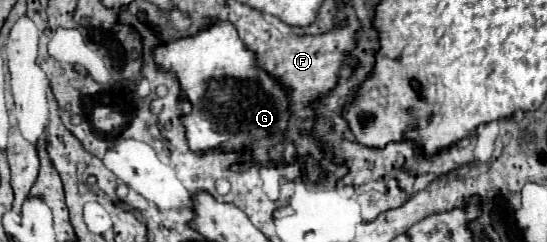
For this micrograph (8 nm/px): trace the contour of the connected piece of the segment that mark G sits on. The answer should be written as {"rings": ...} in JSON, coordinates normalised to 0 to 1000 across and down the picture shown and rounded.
{"rings":[[[393,91],[386,116],[364,132],[353,157],[331,157],[324,174],[291,190],[283,207],[283,256],[294,273],[294,289],[316,289],[324,306],[335,372],[331,397],[353,430],[353,463],[346,479],[335,479],[349,620],[378,628],[404,603],[411,620],[459,620],[463,678],[473,686],[488,669],[517,669],[517,620],[525,603],[521,529],[528,496],[525,372],[466,264],[466,223],[448,198],[422,91]]]}

